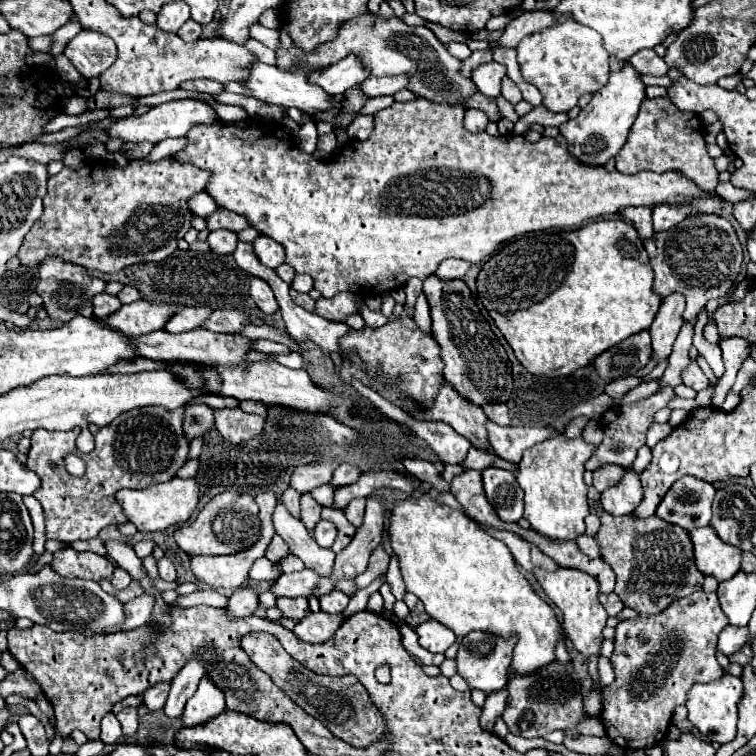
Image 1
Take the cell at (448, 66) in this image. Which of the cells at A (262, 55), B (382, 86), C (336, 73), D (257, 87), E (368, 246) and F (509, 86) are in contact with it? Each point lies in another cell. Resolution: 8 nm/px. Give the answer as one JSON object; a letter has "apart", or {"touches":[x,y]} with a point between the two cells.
{"A":{"touches":[275,57]},"B":{"touches":[394,75]},"C":{"touches":[341,60]},"D":{"touches":[289,73]},"E":{"touches":[441,102]},"F":"apart"}

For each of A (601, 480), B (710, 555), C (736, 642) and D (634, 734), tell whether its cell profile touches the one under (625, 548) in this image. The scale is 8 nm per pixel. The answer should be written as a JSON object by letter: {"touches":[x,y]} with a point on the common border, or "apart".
{"A":"apart","B":{"touches":[694,556]},"C":"apart","D":{"touches":[670,604]}}

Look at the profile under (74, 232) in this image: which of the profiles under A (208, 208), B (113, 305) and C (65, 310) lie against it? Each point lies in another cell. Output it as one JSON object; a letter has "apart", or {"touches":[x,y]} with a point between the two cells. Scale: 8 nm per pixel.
{"A":{"touches":[193,197]},"B":"apart","C":{"touches":[64,260]}}

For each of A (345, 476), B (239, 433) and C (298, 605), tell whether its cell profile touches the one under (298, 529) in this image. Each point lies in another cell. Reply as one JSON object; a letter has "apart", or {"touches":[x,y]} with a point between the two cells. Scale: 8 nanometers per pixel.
{"A":"apart","B":"apart","C":"apart"}

